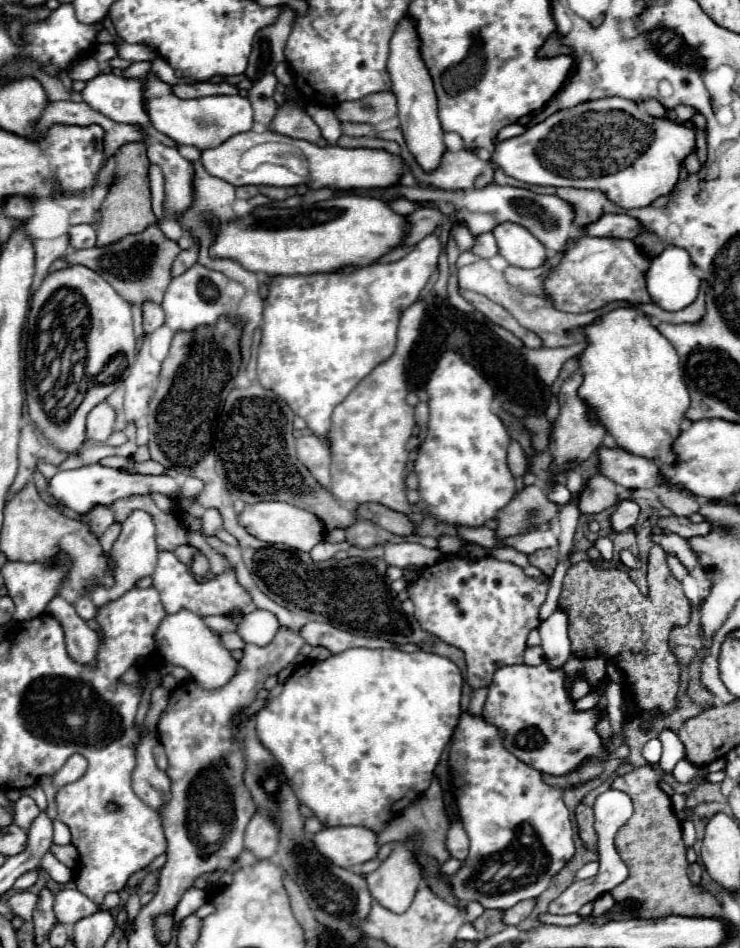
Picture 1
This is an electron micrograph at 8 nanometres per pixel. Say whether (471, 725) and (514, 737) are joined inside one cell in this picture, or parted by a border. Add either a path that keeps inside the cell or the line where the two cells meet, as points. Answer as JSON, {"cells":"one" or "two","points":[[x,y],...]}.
{"cells":"two","points":[[481,714],[491,724],[495,724],[504,734],[505,748],[509,752],[517,756],[521,762],[529,764],[531,768],[542,773]]}

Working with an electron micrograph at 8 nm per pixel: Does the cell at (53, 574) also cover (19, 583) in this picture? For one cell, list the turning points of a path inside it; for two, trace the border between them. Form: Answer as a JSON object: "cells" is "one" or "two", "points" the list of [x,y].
{"cells":"one","points":[[19,581]]}

